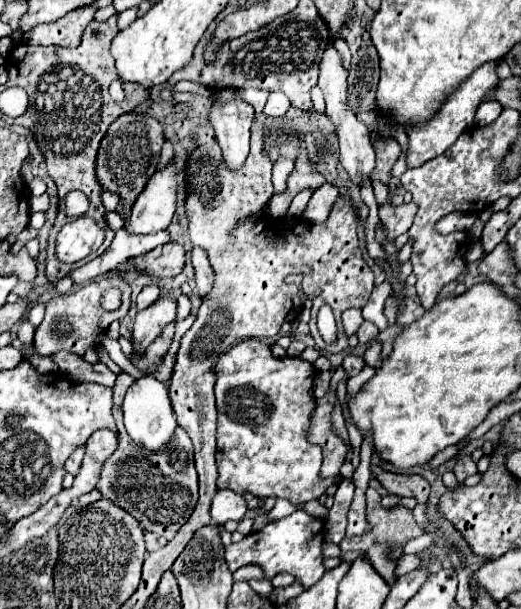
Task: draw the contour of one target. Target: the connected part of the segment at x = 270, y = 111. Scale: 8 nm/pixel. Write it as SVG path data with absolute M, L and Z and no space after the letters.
M275 91L269 95L263 113L269 117L281 117L287 113L287 109L289 109L289 99L281 91Z

